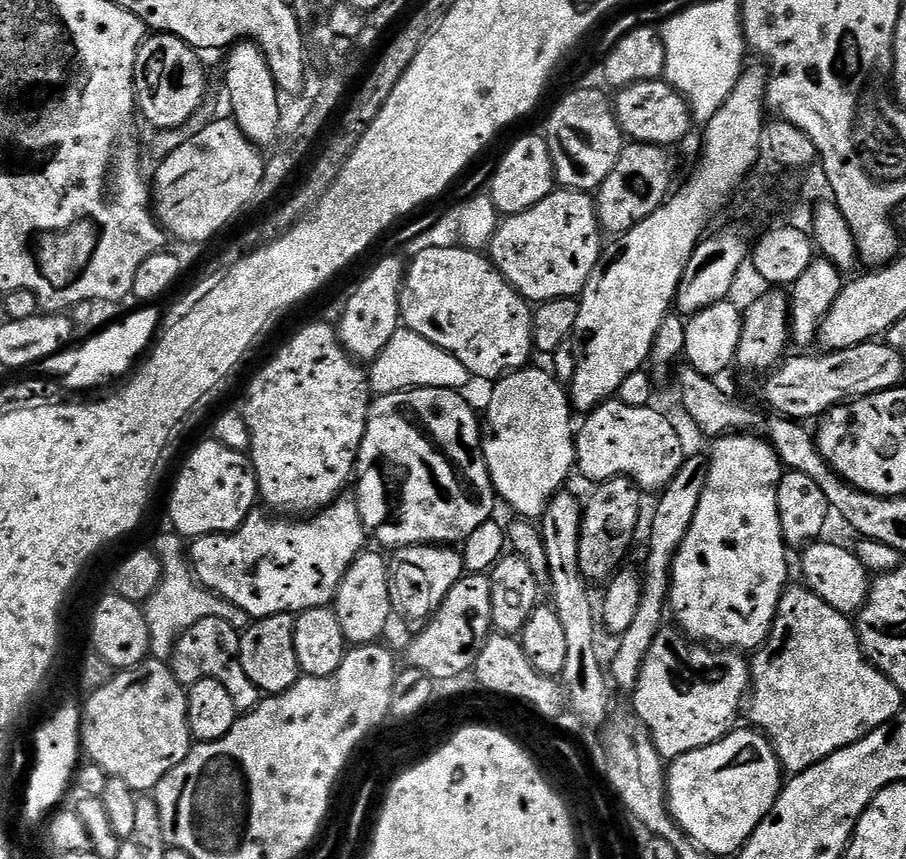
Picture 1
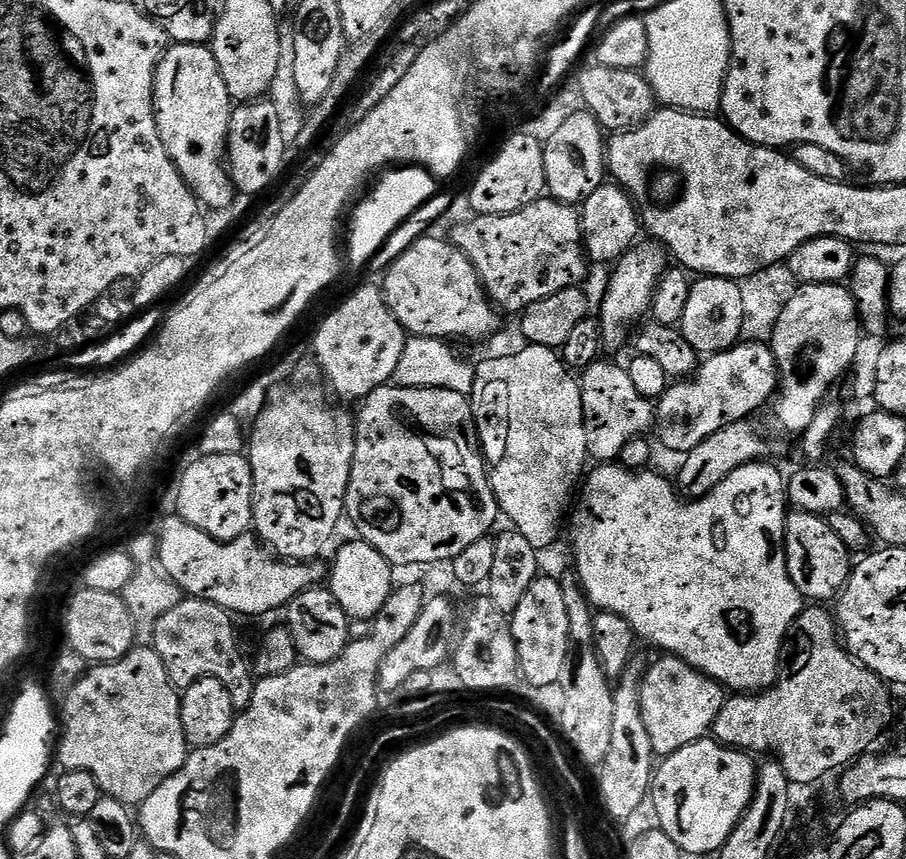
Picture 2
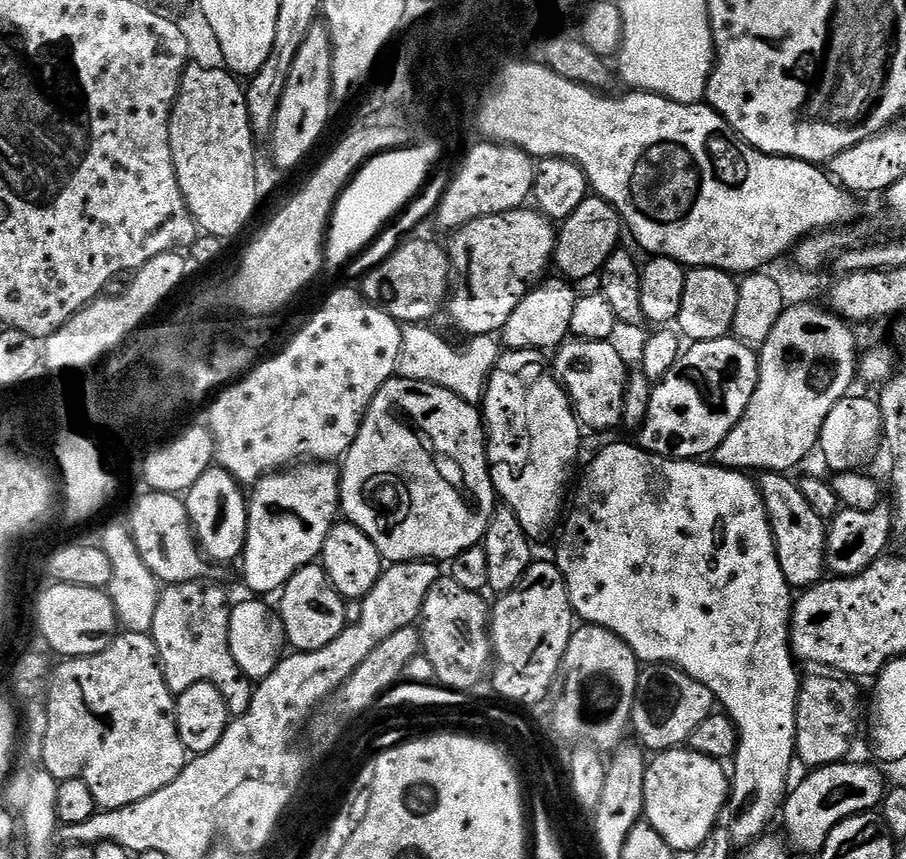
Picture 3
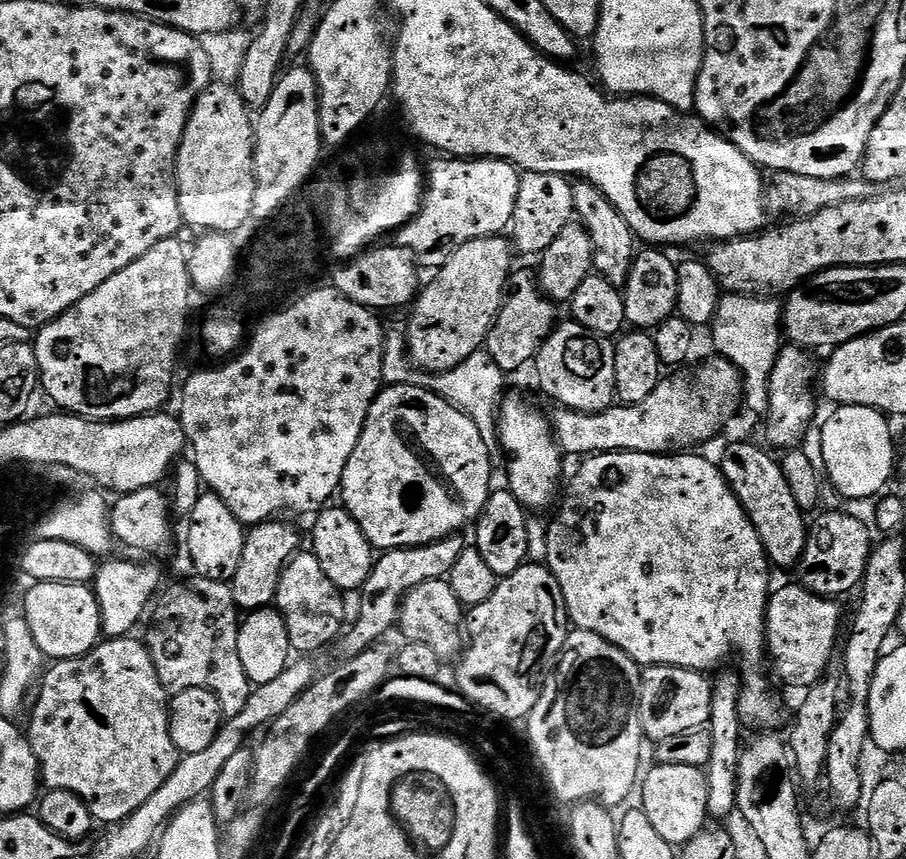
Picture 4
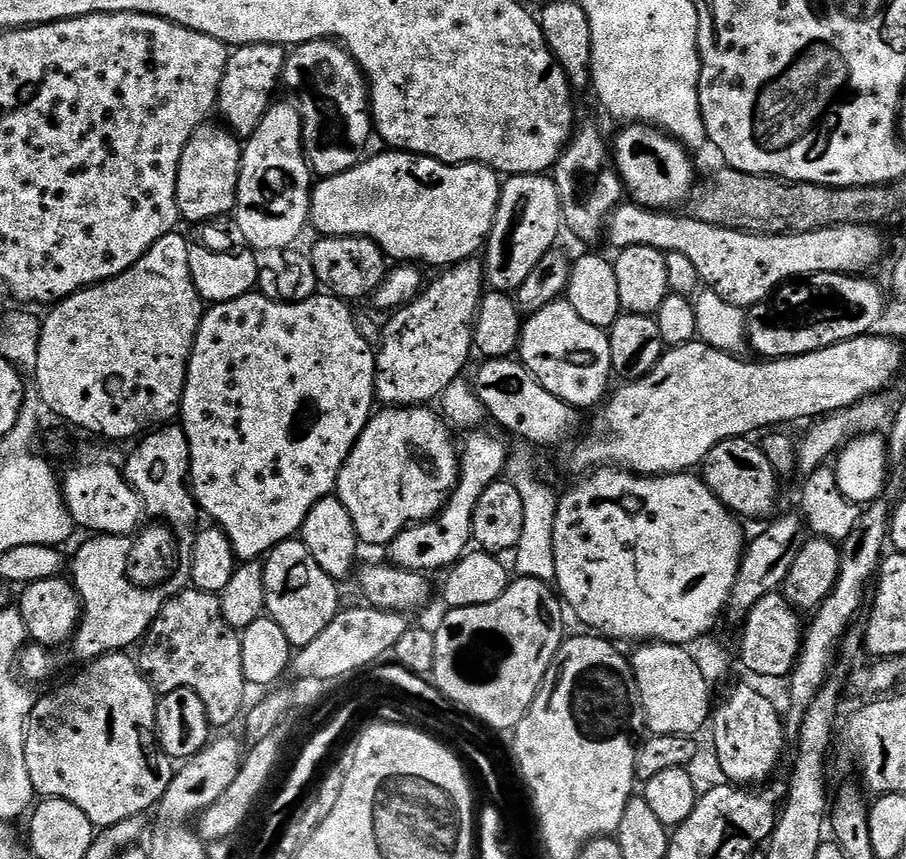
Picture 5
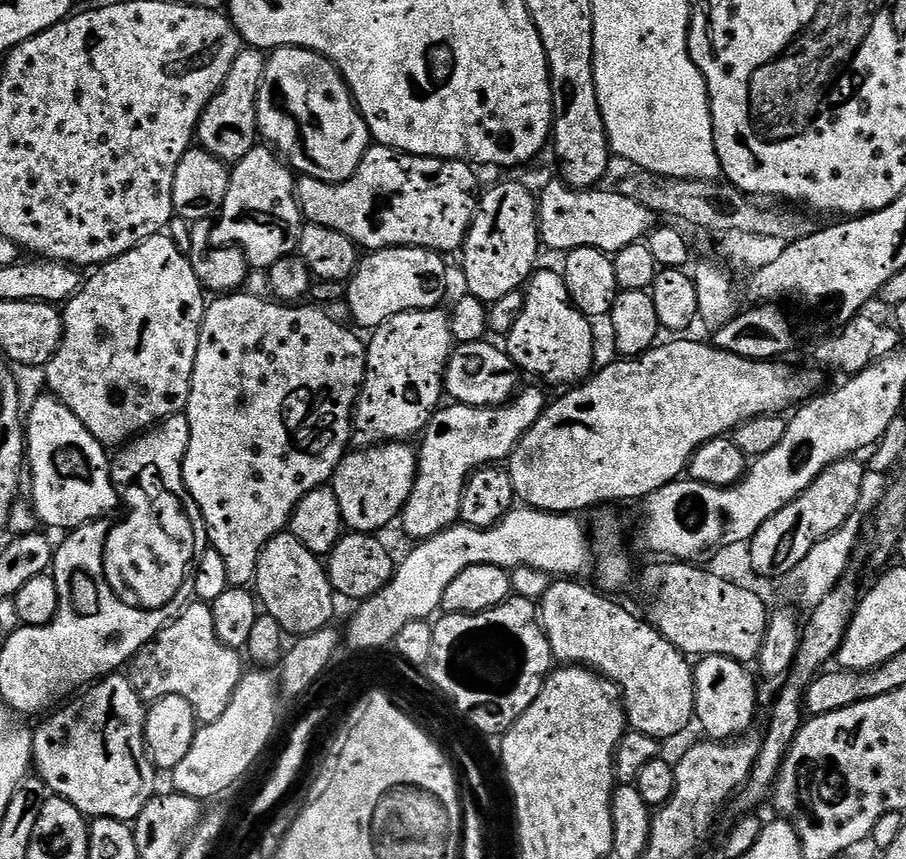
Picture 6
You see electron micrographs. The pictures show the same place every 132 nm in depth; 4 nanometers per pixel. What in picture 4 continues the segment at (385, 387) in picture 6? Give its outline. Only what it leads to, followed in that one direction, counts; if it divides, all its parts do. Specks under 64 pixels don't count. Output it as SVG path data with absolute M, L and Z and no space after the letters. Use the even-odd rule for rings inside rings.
M503 235L474 238L466 246L458 246L454 254L435 273L432 285L421 287L411 309L412 317L406 323L408 355L417 369L425 372L445 372L454 370L470 354L481 351L488 339L488 331L494 326L498 310L504 305L504 293L508 287L508 278L514 271L514 248Z

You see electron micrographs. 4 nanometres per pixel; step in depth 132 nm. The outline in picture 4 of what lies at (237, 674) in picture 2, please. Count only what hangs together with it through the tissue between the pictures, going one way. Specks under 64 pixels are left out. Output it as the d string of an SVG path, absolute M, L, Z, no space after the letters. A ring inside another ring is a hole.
M195 574L189 577L169 588L167 585L159 593L150 612L152 625L146 635L148 653L162 686L169 693L191 688L210 690L218 698L225 717L235 718L245 708L254 687L238 654L242 612L234 602L231 583Z

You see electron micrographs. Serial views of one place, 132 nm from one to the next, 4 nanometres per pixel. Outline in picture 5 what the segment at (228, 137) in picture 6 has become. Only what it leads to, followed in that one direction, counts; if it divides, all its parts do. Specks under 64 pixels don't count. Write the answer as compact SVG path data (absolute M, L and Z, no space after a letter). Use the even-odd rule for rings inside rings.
M246 44L237 47L226 62L222 86L218 90L216 108L225 128L237 138L247 138L258 130L262 118L274 103L272 95L282 84L286 52L279 44Z

